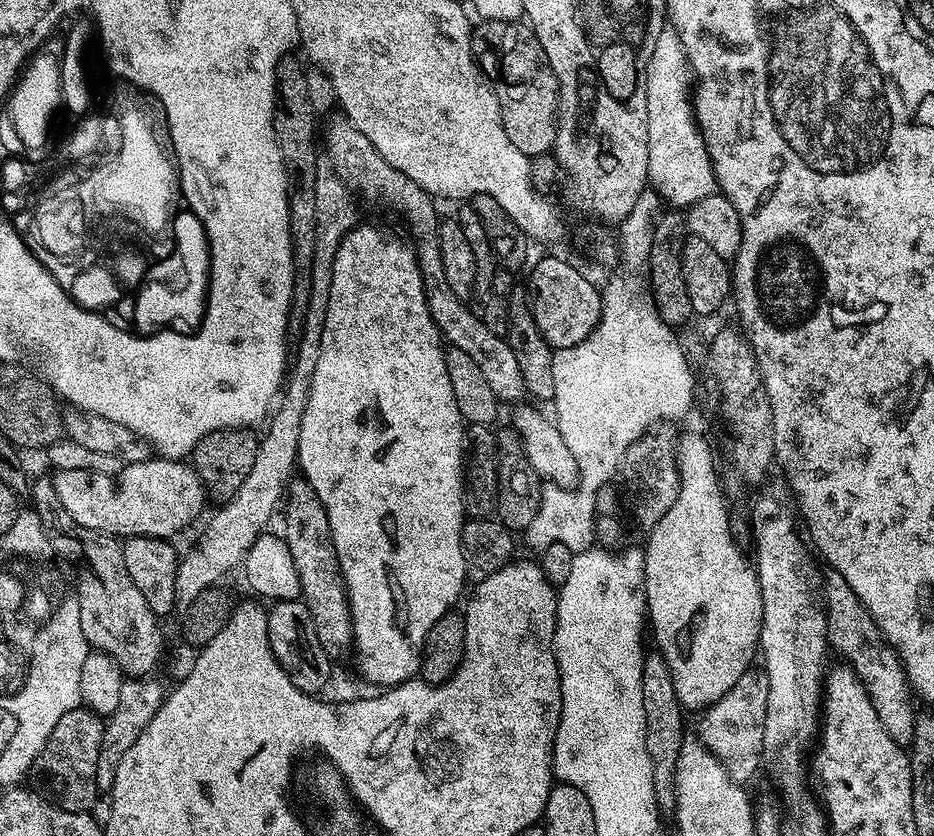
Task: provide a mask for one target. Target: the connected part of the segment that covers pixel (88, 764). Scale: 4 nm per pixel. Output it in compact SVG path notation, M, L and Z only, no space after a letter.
M81 706L70 710L70 714L62 714L46 746L32 763L34 780L36 776L37 782L41 784L39 787L47 793L52 803L62 810L92 812L95 809L96 796L98 797L96 787L98 754L102 746L103 733L104 720L91 709Z

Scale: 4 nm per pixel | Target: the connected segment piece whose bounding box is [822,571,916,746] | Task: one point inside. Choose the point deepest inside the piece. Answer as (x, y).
(852, 633)

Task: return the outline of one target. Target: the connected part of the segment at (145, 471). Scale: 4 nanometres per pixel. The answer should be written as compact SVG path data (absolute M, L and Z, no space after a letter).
M149 458L124 464L115 476L90 470L64 469L56 470L53 475L51 486L71 523L117 538L176 538L172 536L178 535L199 518L206 501L204 483L198 478L196 469L184 460Z

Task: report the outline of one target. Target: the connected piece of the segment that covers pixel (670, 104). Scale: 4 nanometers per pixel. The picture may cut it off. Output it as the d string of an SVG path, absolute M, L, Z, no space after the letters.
M665 26L655 43L652 56L648 60L646 78L647 96L647 176L649 185L668 200L676 208L691 207L702 198L717 193L718 185L714 174L712 159L705 145L704 136L696 124L694 108L692 105L692 85L694 74L685 56L684 47L677 36L677 32L670 26Z

